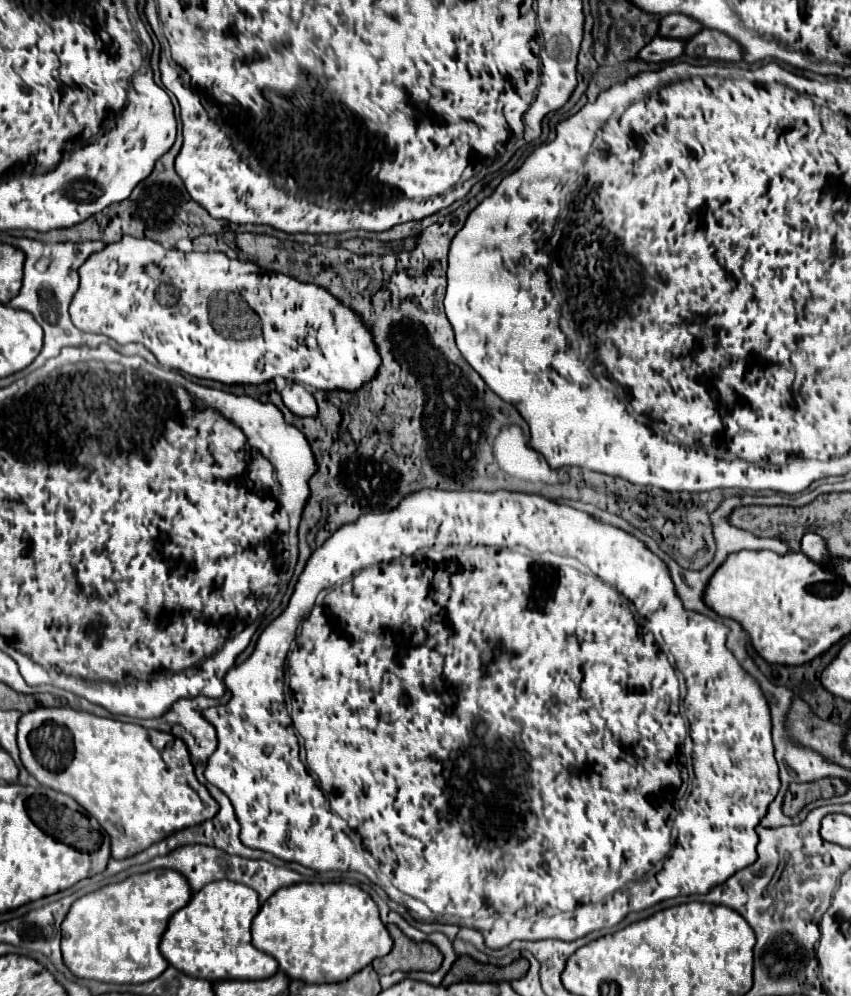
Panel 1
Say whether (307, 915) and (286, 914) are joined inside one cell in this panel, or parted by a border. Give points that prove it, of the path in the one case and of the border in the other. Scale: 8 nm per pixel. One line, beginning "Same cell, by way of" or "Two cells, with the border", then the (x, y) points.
Same cell, by way of (298, 901)

